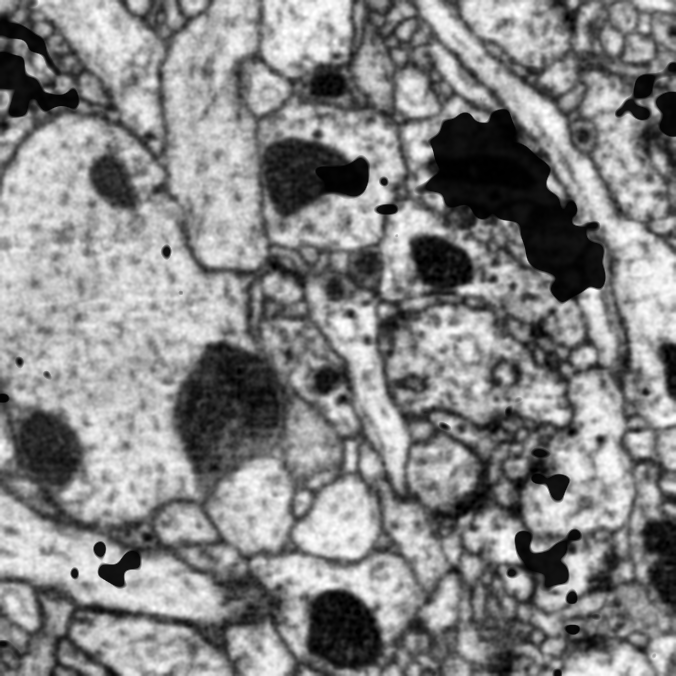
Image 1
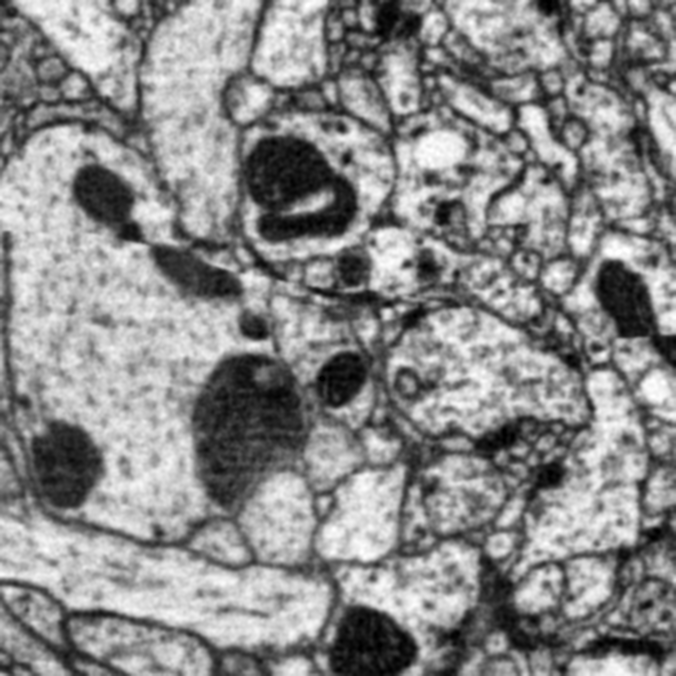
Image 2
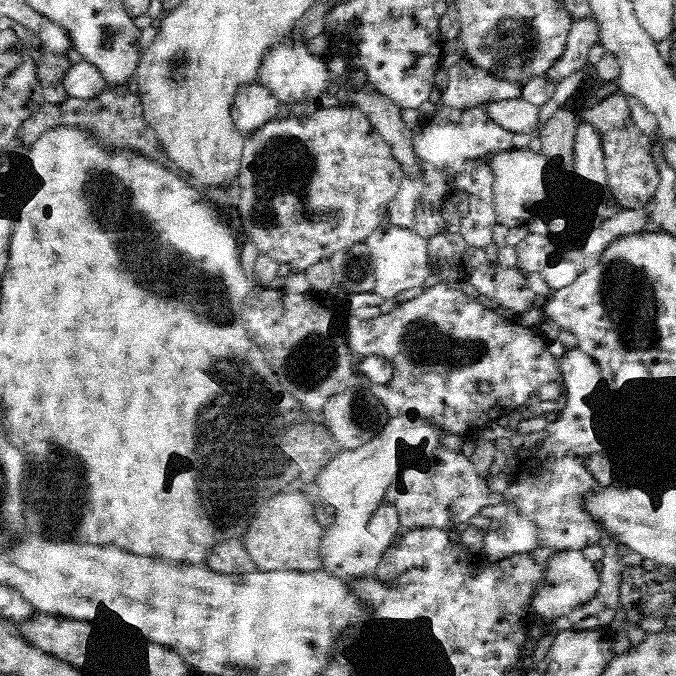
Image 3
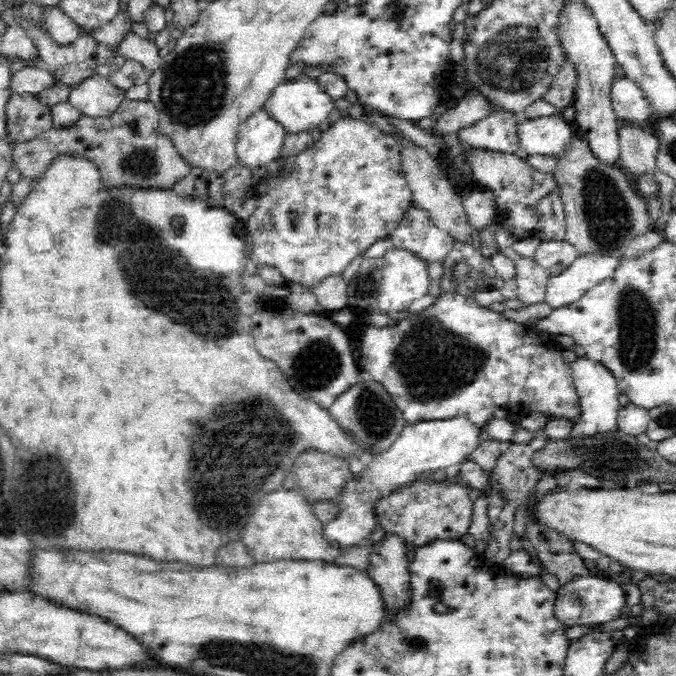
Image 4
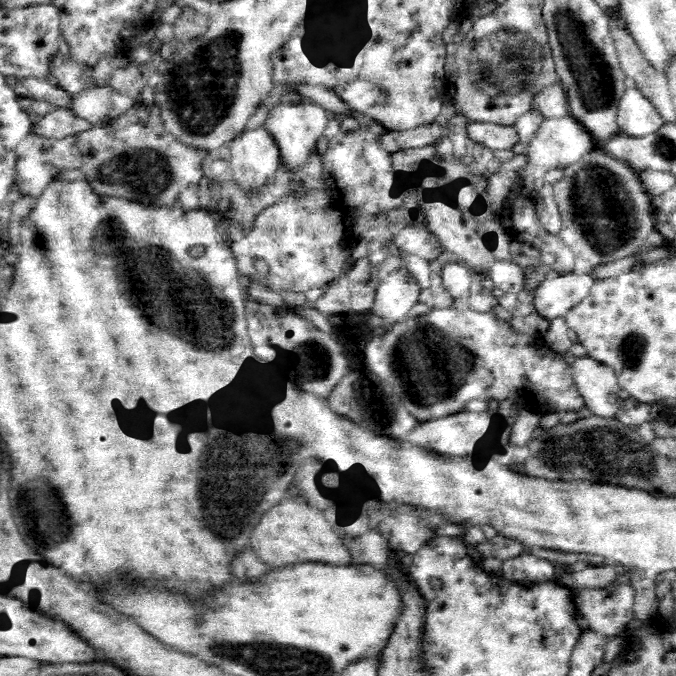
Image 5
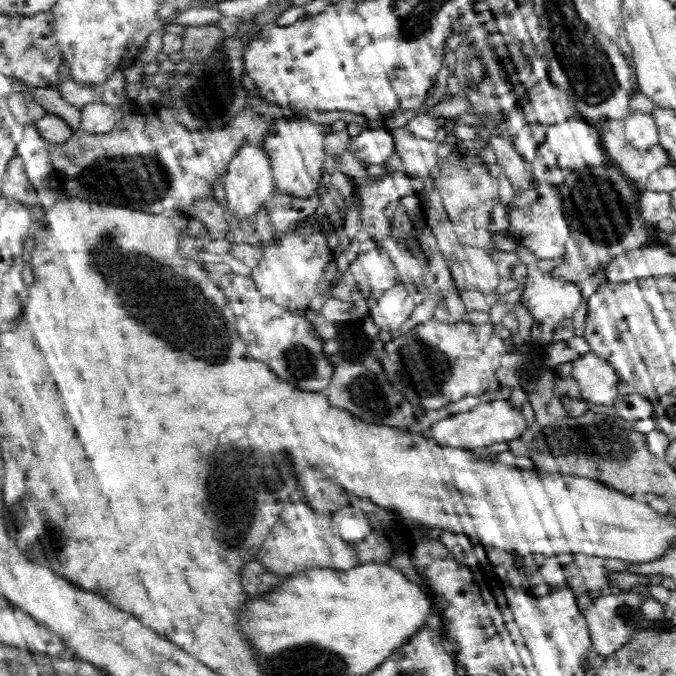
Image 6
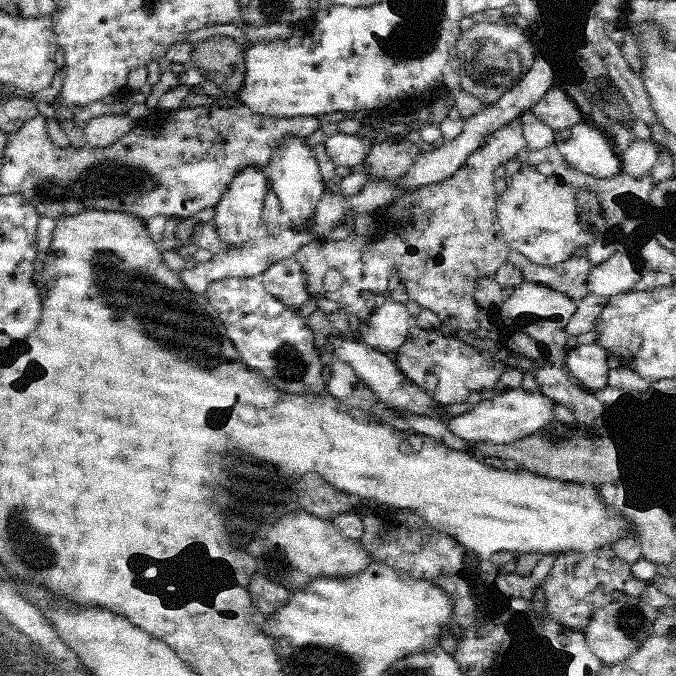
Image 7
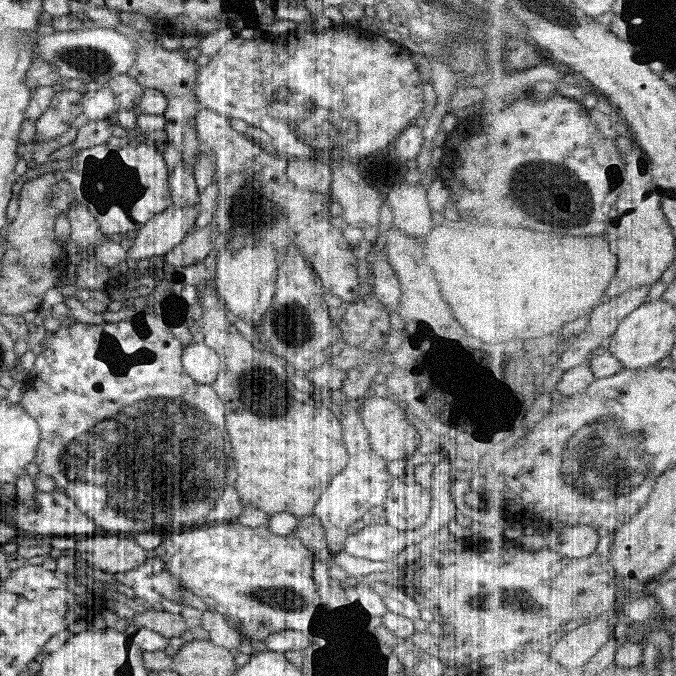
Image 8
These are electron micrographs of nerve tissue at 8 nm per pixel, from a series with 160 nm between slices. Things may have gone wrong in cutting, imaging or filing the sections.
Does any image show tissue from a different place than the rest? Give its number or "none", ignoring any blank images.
8

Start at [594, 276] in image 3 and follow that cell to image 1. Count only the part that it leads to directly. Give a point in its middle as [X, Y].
[675, 374]

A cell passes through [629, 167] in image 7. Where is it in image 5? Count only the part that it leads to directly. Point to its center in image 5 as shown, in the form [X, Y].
[637, 116]

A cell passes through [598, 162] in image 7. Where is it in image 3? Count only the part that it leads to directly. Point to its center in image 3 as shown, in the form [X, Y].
[517, 115]

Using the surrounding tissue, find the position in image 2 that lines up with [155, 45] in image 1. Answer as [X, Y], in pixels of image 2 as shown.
[139, 43]

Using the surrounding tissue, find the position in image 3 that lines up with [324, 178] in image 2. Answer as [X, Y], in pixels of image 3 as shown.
[329, 170]

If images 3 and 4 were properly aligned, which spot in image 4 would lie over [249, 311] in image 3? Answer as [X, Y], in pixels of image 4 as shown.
[260, 321]

